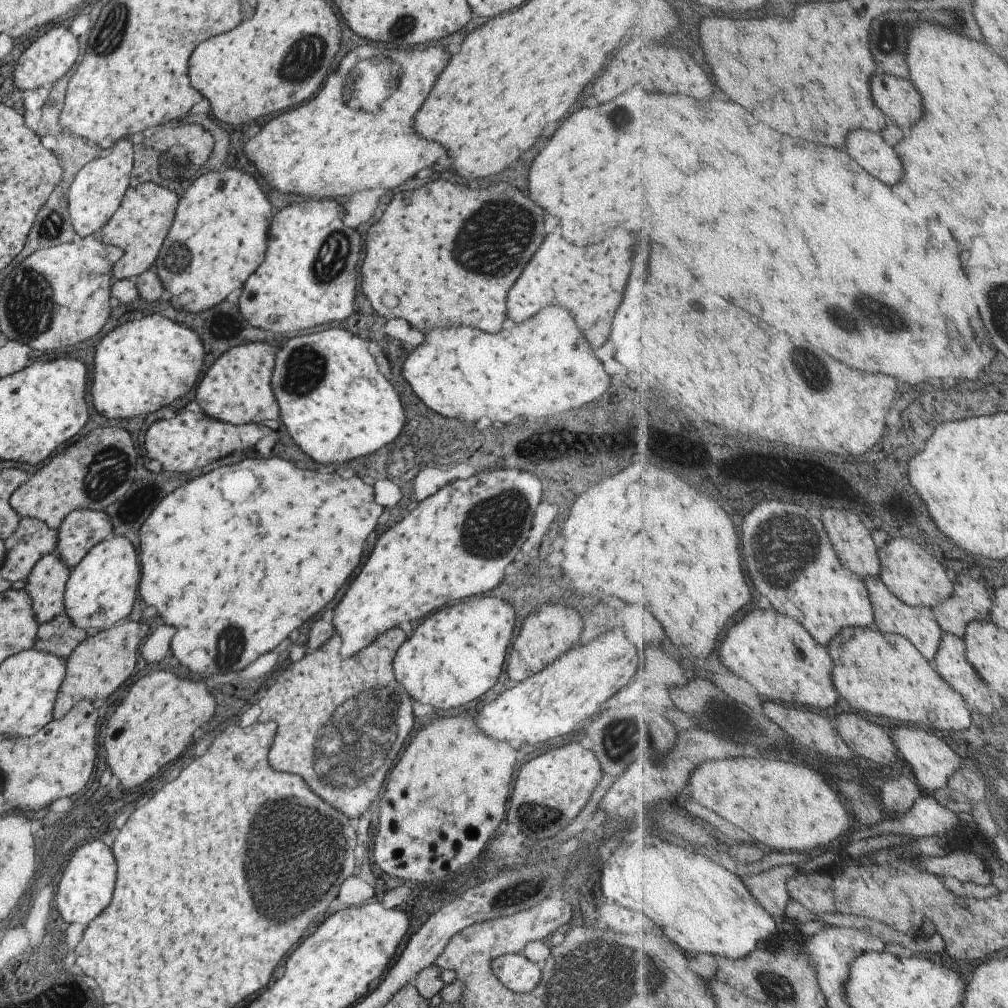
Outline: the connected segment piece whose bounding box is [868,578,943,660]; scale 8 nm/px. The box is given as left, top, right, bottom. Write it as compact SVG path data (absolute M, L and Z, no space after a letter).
M869 578L869 592L873 592L873 608L877 608L877 626L883 632L895 632L901 636L907 636L909 640L913 640L913 644L917 644L917 648L921 648L921 652L925 652L927 660L933 660L939 652L941 646L941 626L933 614L931 608L913 608L910 604L899 600L885 584L882 578Z

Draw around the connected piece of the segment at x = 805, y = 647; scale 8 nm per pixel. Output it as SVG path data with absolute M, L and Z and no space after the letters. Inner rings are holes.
M753 610L747 614L735 624L729 638L723 640L719 658L727 670L751 682L768 700L783 700L823 710L835 706L839 700L833 686L833 658L827 648L817 644L801 622L779 612Z

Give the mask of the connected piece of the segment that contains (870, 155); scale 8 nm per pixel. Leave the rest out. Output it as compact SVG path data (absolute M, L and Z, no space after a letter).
M855 130L847 140L849 154L875 178L885 184L897 184L903 178L903 164L897 152L875 131Z

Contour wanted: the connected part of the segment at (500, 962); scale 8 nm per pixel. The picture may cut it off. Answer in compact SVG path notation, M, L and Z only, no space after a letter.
M521 953L498 956L490 962L493 976L514 993L531 992L540 981L541 967Z

